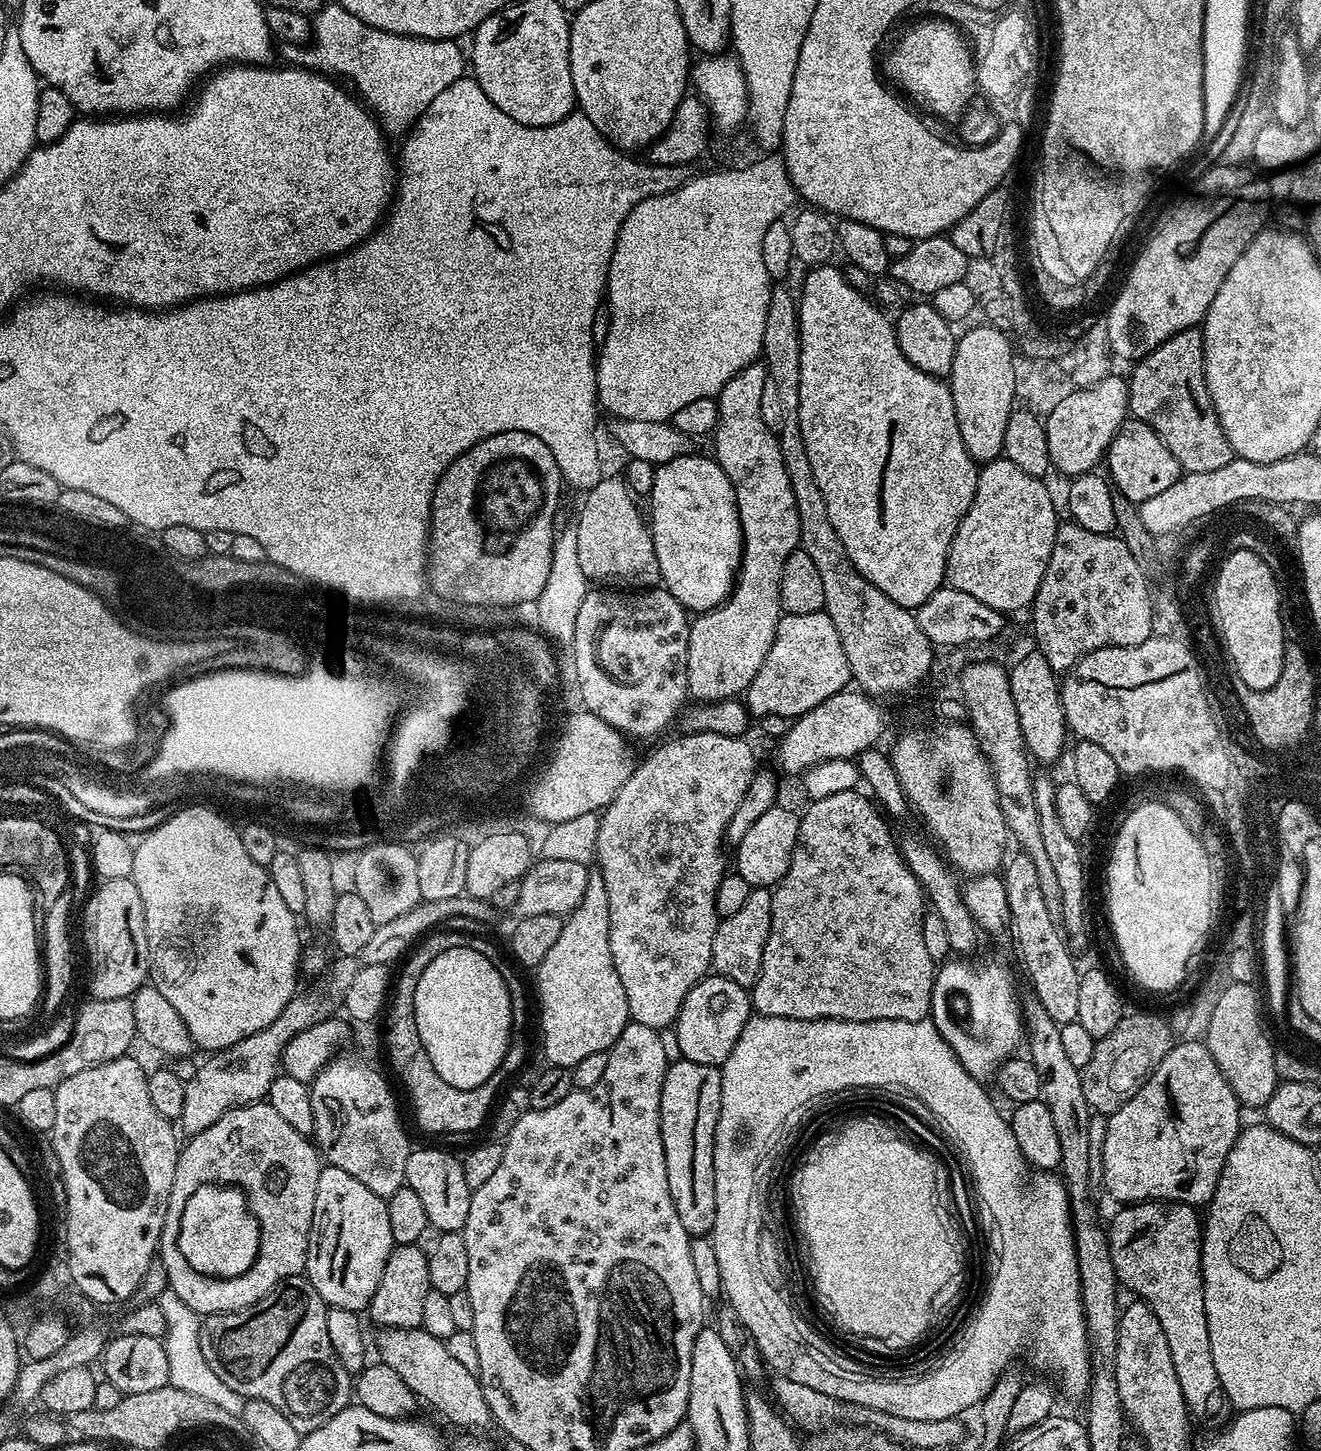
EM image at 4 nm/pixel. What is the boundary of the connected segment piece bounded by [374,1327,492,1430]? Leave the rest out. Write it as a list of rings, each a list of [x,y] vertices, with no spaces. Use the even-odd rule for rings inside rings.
[[[383,1328],[377,1331],[378,1336],[376,1338],[376,1344],[374,1340],[374,1346],[378,1348],[377,1356],[379,1361],[386,1366],[389,1366],[390,1369],[394,1370],[398,1374],[398,1378],[402,1379],[402,1382],[406,1383],[406,1386],[411,1390],[412,1394],[416,1396],[417,1399],[420,1399],[423,1403],[424,1401],[428,1402],[436,1411],[440,1412],[450,1423],[460,1426],[462,1428],[468,1428],[470,1430],[480,1430],[486,1427],[488,1424],[491,1425],[491,1412],[489,1410],[488,1403],[485,1401],[485,1396],[482,1394],[479,1377],[472,1371],[464,1369],[463,1365],[460,1365],[459,1361],[452,1357],[451,1353],[448,1353],[444,1341],[434,1337],[428,1331],[422,1328]]]

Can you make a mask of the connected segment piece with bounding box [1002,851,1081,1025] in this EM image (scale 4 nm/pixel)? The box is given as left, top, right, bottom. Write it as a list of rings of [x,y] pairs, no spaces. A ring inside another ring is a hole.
[[[1017,851],[1015,855],[1016,857],[1014,857],[1013,860],[1011,857],[1002,868],[1002,879],[1006,886],[1006,902],[1010,902],[1010,918],[1012,919],[1010,932],[1013,937],[1016,935],[1016,948],[1020,951],[1020,960],[1028,970],[1029,982],[1032,983],[1033,988],[1036,990],[1036,992],[1034,992],[1035,1000],[1042,1002],[1042,1007],[1046,1009],[1046,1014],[1050,1014],[1050,1018],[1054,1018],[1056,1024],[1069,1024],[1078,1018],[1078,982],[1080,981],[1081,969],[1079,967],[1076,968],[1076,960],[1072,957],[1072,955],[1074,955],[1073,949],[1070,947],[1061,925],[1057,923],[1057,921],[1050,916],[1049,911],[1046,910],[1045,899],[1042,898],[1041,887],[1038,886],[1038,870],[1034,866],[1034,862],[1030,862],[1030,858],[1024,852]]]

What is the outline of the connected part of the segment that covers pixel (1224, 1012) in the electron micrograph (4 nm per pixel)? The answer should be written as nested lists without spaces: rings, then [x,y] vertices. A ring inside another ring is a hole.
[[[1229,983],[1227,987],[1221,990],[1220,997],[1218,992],[1211,1001],[1206,1043],[1214,1062],[1218,1062],[1218,1070],[1222,1070],[1226,1082],[1230,1082],[1241,1105],[1245,1109],[1260,1110],[1270,1102],[1278,1083],[1274,1066],[1277,1049],[1264,1033],[1264,1024],[1260,1021],[1261,993],[1256,993],[1252,984]]]

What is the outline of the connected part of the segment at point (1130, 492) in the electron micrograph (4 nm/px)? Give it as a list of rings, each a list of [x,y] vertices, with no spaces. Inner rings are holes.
[[[1129,419],[1116,431],[1112,445],[1106,453],[1107,464],[1107,475],[1115,491],[1125,495],[1137,506],[1146,502],[1146,498],[1154,498],[1161,490],[1174,486],[1174,482],[1182,474],[1180,464],[1166,448],[1166,442],[1162,442],[1162,438],[1158,438],[1158,434],[1150,426],[1134,419]]]

